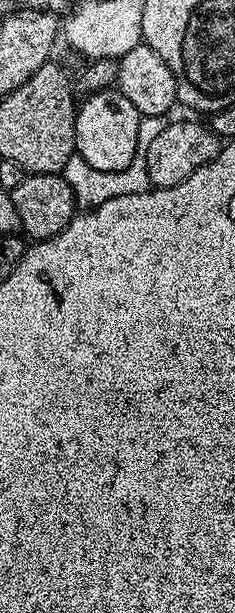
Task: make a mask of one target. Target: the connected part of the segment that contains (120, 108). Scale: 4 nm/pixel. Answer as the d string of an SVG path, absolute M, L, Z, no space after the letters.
M115 89L95 91L76 108L76 149L94 169L121 171L134 161L138 149L138 131L142 116L122 93Z

